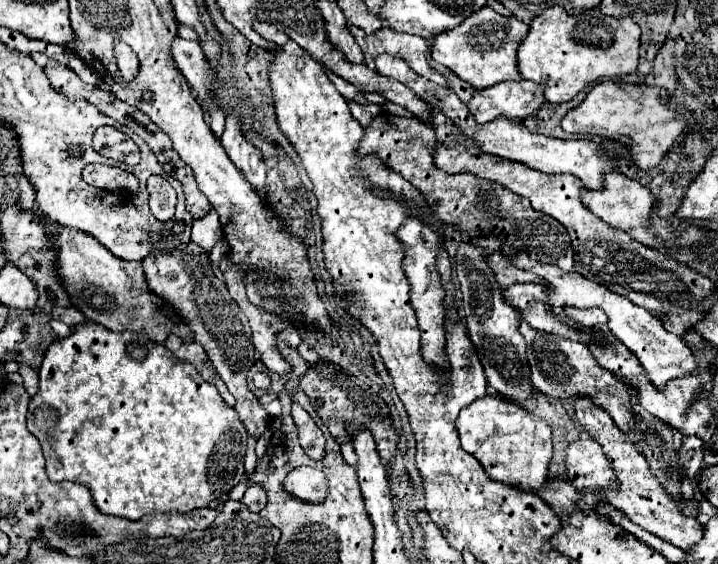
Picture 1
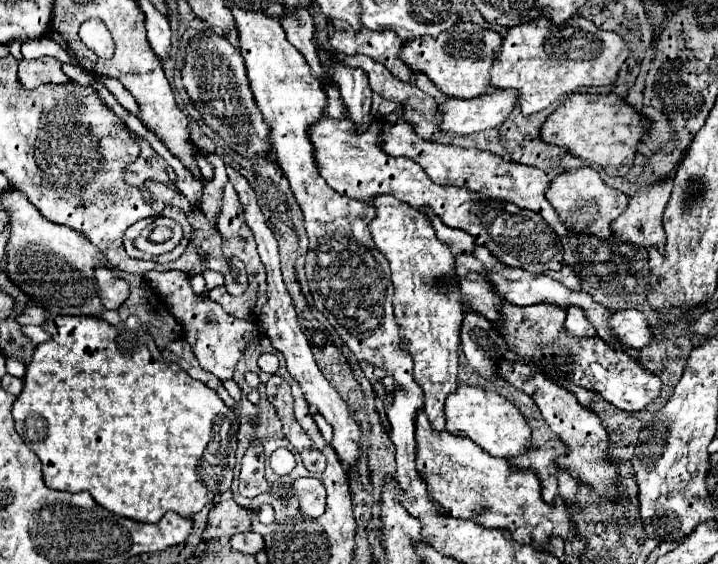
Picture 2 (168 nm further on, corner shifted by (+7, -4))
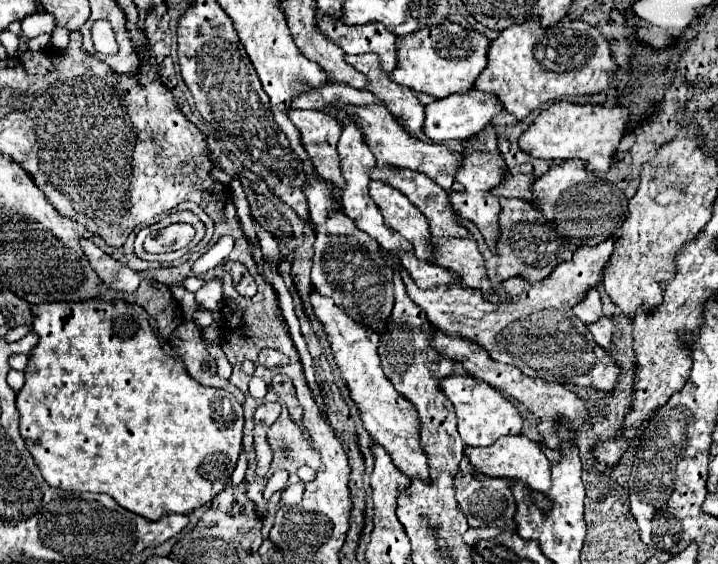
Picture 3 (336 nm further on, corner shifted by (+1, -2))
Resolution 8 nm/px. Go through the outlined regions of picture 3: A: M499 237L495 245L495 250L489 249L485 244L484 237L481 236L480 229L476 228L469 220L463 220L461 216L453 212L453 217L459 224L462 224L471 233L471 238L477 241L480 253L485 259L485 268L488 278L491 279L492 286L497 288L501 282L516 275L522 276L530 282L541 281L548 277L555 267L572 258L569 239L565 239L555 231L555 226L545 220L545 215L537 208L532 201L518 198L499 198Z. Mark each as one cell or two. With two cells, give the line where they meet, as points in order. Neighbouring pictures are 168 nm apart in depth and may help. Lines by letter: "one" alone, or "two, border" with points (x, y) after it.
A: one

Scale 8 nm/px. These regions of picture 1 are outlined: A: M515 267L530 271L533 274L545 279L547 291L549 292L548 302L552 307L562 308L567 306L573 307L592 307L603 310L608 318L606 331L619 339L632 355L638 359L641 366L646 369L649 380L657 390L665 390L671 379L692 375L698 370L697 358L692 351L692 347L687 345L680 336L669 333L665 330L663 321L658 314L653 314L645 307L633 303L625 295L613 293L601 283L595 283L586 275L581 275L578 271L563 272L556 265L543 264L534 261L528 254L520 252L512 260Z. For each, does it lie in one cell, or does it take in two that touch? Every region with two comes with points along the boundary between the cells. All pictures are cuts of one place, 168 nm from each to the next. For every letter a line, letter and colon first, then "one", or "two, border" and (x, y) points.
A: one

